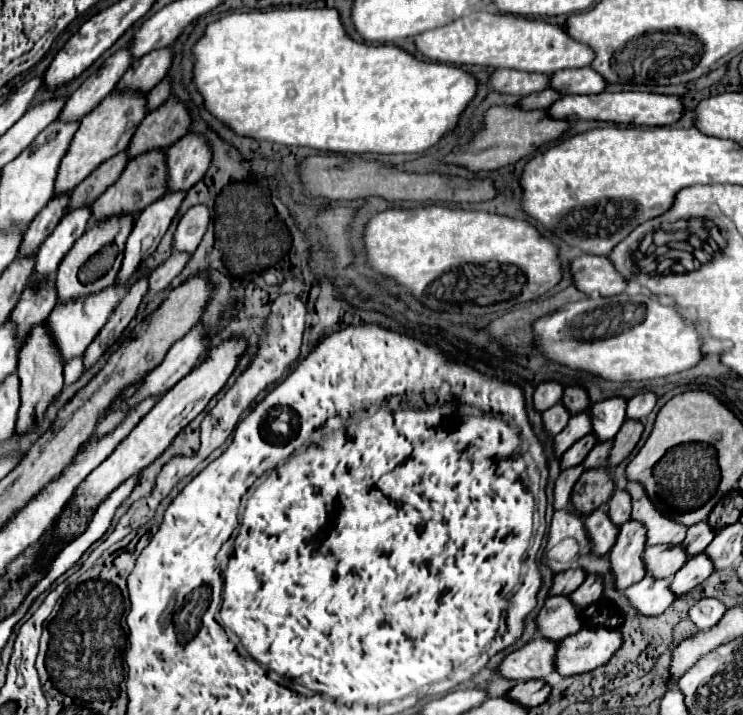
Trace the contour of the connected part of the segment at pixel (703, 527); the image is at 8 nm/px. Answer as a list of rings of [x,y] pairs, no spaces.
[[[699,522],[699,524],[691,526],[683,540],[685,554],[689,554],[689,558],[695,554],[701,554],[707,548],[707,544],[713,540],[713,536],[715,536],[715,532],[711,530],[711,526],[707,522]]]

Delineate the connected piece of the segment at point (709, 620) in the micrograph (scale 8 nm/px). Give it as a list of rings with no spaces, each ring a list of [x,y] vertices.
[[[701,598],[699,602],[695,602],[691,606],[689,618],[699,630],[709,630],[723,618],[725,612],[727,612],[727,608],[723,602],[715,600],[715,598]]]

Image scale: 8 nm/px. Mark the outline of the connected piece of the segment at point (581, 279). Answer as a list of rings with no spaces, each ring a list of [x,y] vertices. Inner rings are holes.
[[[593,254],[575,256],[569,262],[569,272],[573,278],[573,286],[587,296],[591,294],[615,296],[625,290],[623,276],[605,256],[593,256]]]

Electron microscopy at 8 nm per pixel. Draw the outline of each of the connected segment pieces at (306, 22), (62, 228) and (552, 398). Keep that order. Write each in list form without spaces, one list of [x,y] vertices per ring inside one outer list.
[[[297,8],[297,10],[271,10],[271,12],[249,12],[231,14],[221,20],[207,24],[203,36],[193,44],[193,82],[203,96],[203,106],[221,120],[229,130],[239,136],[249,136],[255,140],[267,140],[283,146],[305,146],[321,152],[337,154],[417,154],[441,140],[441,136],[457,124],[459,114],[475,96],[475,80],[461,68],[439,64],[439,62],[419,62],[415,56],[407,54],[397,46],[367,46],[351,40],[341,22],[337,10],[331,8]]]
[[[79,208],[67,212],[53,230],[53,234],[41,244],[35,258],[35,274],[31,274],[31,278],[39,278],[39,274],[55,274],[65,254],[83,236],[89,220],[91,220],[91,208]]]
[[[543,382],[537,386],[537,390],[533,394],[533,408],[537,412],[545,412],[553,404],[557,404],[561,400],[561,396],[563,396],[563,388],[559,382]]]

